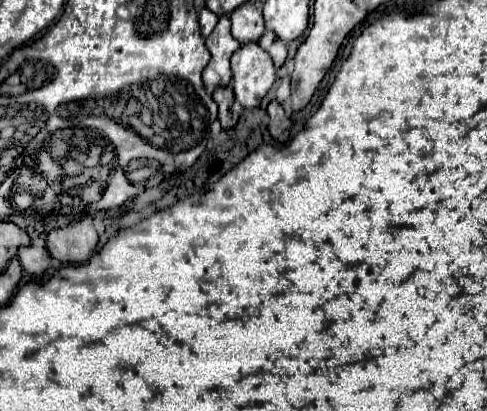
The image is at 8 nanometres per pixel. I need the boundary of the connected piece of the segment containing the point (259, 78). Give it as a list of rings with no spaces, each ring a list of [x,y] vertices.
[[[244,44],[232,56],[232,90],[244,108],[256,108],[276,80],[270,54],[258,44]]]

